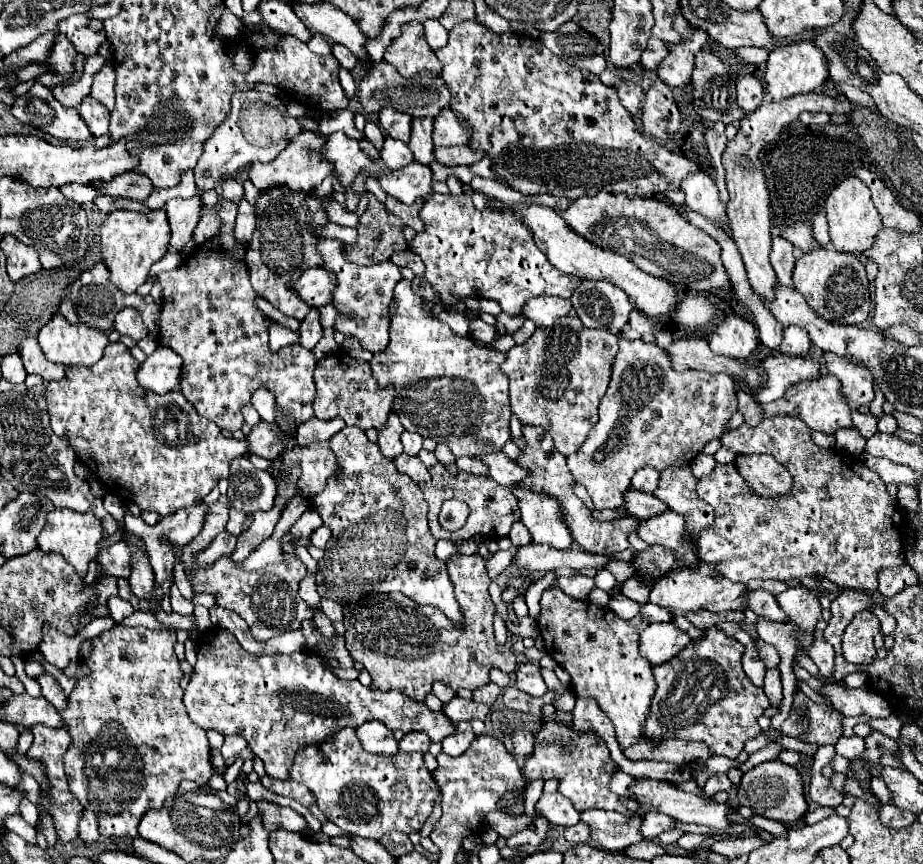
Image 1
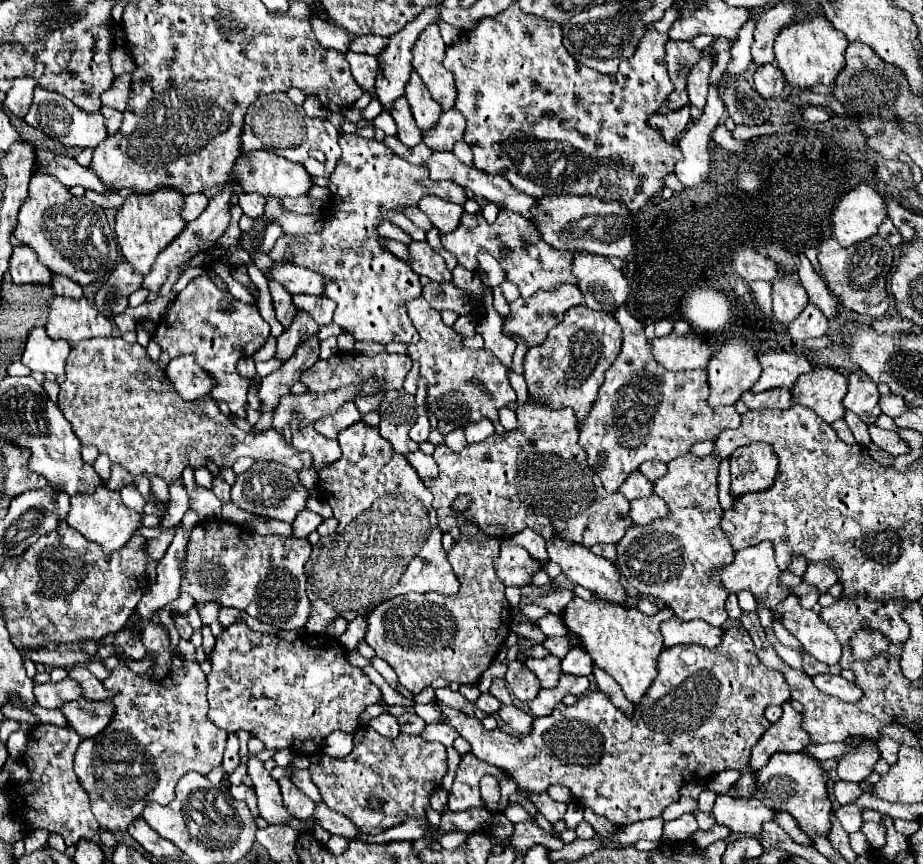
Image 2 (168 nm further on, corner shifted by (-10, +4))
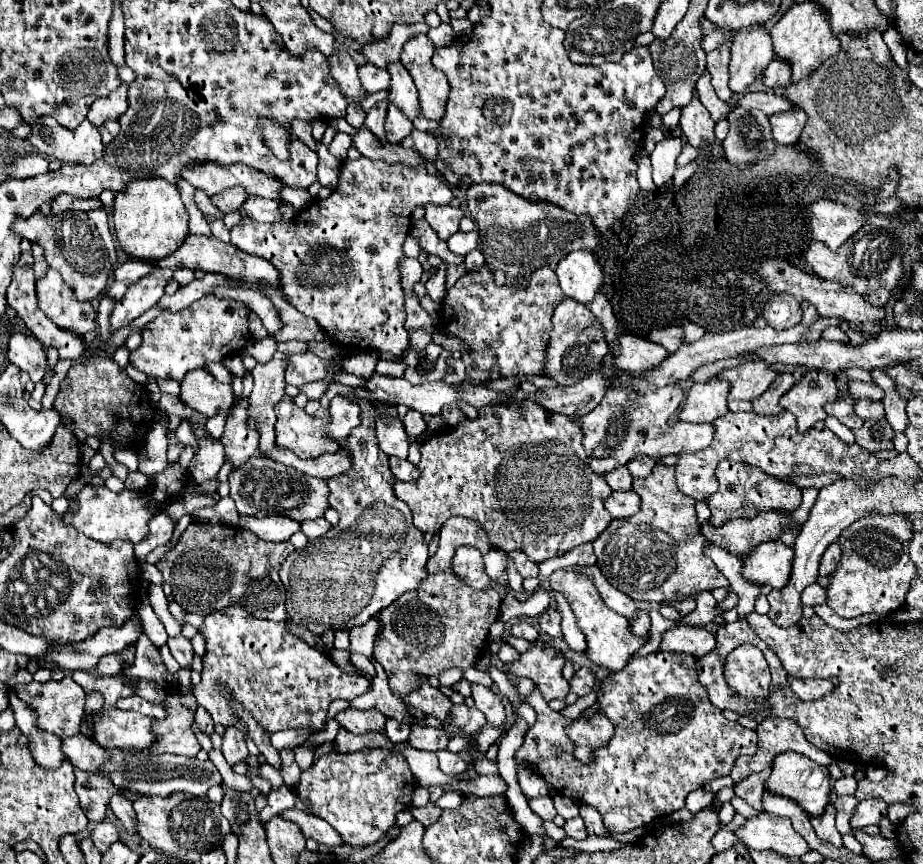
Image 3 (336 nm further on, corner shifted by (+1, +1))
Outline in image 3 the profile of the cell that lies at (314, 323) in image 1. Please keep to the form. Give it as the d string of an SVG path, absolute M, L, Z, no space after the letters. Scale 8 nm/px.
M241 399L227 415L221 443L225 447L225 459L231 461L233 467L255 455L259 445L259 431L249 429L249 399Z

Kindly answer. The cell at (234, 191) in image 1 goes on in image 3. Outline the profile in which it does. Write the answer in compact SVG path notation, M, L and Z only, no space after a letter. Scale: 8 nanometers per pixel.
M253 197L247 199L237 211L223 215L223 221L227 225L227 229L233 229L235 225L239 225L243 219L253 219L253 221L265 221L265 223L275 223L279 219L279 203L277 201L269 201L263 197Z

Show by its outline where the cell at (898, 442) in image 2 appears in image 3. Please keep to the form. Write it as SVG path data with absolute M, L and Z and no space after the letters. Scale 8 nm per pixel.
M887 419L865 421L863 427L853 433L855 433L857 445L861 445L863 449L867 449L871 453L893 449L893 429L889 427Z

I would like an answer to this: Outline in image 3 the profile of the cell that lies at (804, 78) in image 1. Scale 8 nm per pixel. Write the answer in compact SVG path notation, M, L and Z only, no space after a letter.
M793 5L771 29L771 41L775 59L789 63L791 67L791 83L799 83L809 77L825 59L837 55L839 39L829 33L829 25L825 25L825 13L817 9L817 5Z

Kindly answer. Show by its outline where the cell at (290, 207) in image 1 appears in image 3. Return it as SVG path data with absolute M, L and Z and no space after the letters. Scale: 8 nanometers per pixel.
M275 351L271 361L257 363L251 371L253 375L253 391L249 395L249 401L253 405L253 425L257 425L257 431L261 433L261 445L259 451L273 449L275 443L275 411L273 407L283 399L285 395L285 367L287 367L289 355Z

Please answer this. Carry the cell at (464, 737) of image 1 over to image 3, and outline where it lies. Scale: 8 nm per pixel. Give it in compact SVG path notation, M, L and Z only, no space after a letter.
M443 749L437 755L439 755L439 767L443 769L443 773L457 775L461 771L467 771L467 763L457 753L451 753L449 749Z

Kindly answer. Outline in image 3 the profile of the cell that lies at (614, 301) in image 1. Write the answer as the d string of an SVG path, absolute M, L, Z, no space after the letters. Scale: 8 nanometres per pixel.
M571 251L555 269L565 297L589 305L605 285L601 263L589 251Z

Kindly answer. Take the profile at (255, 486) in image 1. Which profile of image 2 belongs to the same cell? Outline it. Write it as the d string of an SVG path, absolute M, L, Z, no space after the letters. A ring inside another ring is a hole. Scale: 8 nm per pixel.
M254 462L244 474L236 476L236 482L232 484L232 502L258 516L268 516L268 518L278 518L284 522L292 522L298 512L306 508L306 500L310 498L310 492L302 486L298 472L282 466L278 462ZM260 486L260 488L254 488Z

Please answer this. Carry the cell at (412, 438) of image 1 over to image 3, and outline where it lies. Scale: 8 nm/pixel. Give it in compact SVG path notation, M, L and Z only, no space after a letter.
M409 409L403 421L405 421L405 429L407 429L409 437L421 437L421 433L427 429L427 423L423 421L423 415L417 413L417 411Z

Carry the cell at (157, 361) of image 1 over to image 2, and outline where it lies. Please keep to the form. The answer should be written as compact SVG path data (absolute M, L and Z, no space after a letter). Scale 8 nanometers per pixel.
M192 356L170 360L170 364L166 366L166 376L186 402L210 398L212 386L216 384L214 378L206 370L202 370Z

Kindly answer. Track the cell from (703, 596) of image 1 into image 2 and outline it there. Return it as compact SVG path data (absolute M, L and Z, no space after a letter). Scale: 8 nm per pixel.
M764 540L764 542L756 544L756 546L750 546L750 548L744 548L744 550L736 552L734 562L720 572L720 578L722 578L722 586L724 586L728 592L750 590L750 592L754 592L756 600L760 600L766 608L772 608L772 606L780 604L784 598L790 596L788 586L784 586L784 584L780 582L780 574L782 574L782 572L780 572L778 566L776 566L772 542Z

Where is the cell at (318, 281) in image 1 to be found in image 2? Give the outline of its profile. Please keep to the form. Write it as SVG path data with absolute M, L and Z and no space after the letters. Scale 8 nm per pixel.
M274 264L272 280L282 284L290 294L322 294L324 278L308 268L292 264Z

